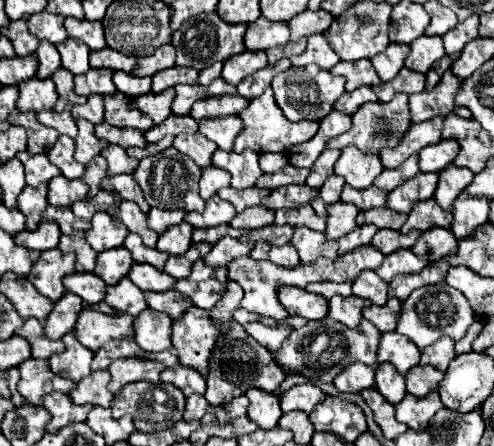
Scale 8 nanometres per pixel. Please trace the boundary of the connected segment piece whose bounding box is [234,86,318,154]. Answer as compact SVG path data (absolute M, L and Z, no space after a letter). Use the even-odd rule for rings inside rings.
M270 86L260 96L252 98L248 108L244 112L240 112L238 116L240 116L240 120L244 120L244 132L240 132L240 136L236 138L236 144L234 144L236 152L242 152L244 148L252 148L258 154L262 154L262 152L288 152L288 148L310 140L318 132L318 122L296 122L296 124L288 122L284 118L284 114L280 112L280 108L276 108Z

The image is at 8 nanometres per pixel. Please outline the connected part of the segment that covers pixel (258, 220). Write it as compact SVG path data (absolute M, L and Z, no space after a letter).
M252 206L252 208L246 208L244 212L236 214L232 220L230 220L230 226L234 228L262 228L262 226L268 226L274 222L274 210L270 208L264 208L264 206Z

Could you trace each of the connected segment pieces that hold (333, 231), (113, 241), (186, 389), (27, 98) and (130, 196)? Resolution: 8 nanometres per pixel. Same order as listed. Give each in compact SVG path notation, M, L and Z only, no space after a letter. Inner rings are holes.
M336 202L328 206L328 218L326 218L326 236L328 240L338 240L344 234L352 232L356 228L356 216L358 208L354 204L346 202Z
M96 212L92 218L92 228L86 232L86 240L96 252L104 252L122 246L126 234L128 230L124 228L124 224L120 224L120 220L116 220L108 212Z
M180 364L174 366L174 368L166 368L162 372L160 380L170 382L176 388L180 388L184 392L184 396L206 392L206 380L194 368L186 368L186 366L180 366Z
M32 78L26 80L24 84L18 84L20 96L16 100L16 110L20 112L40 112L40 110L52 110L54 102L58 100L56 88L52 80L40 80Z
M130 174L106 176L106 178L102 180L102 188L104 188L104 190L114 190L114 192L118 192L118 196L120 196L122 200L132 200L132 202L136 202L136 204L140 206L140 210L142 210L144 214L148 214L150 206L146 204L140 186L136 184L136 180L134 180Z

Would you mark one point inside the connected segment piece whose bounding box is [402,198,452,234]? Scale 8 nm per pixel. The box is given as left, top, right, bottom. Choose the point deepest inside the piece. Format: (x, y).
(426, 214)

